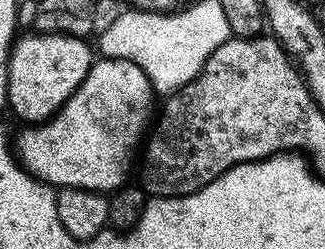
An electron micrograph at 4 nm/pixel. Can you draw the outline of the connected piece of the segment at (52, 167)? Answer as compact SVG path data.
M95 59L82 85L70 95L68 102L64 102L64 106L55 116L40 124L23 127L23 132L18 136L18 144L16 140L17 159L31 176L37 176L51 186L87 188L93 192L109 194L127 183L126 175L130 172L130 163L133 160L135 163L136 153L143 143L144 133L156 108L154 99L154 85L150 83L144 70L140 70L140 66L127 60Z

